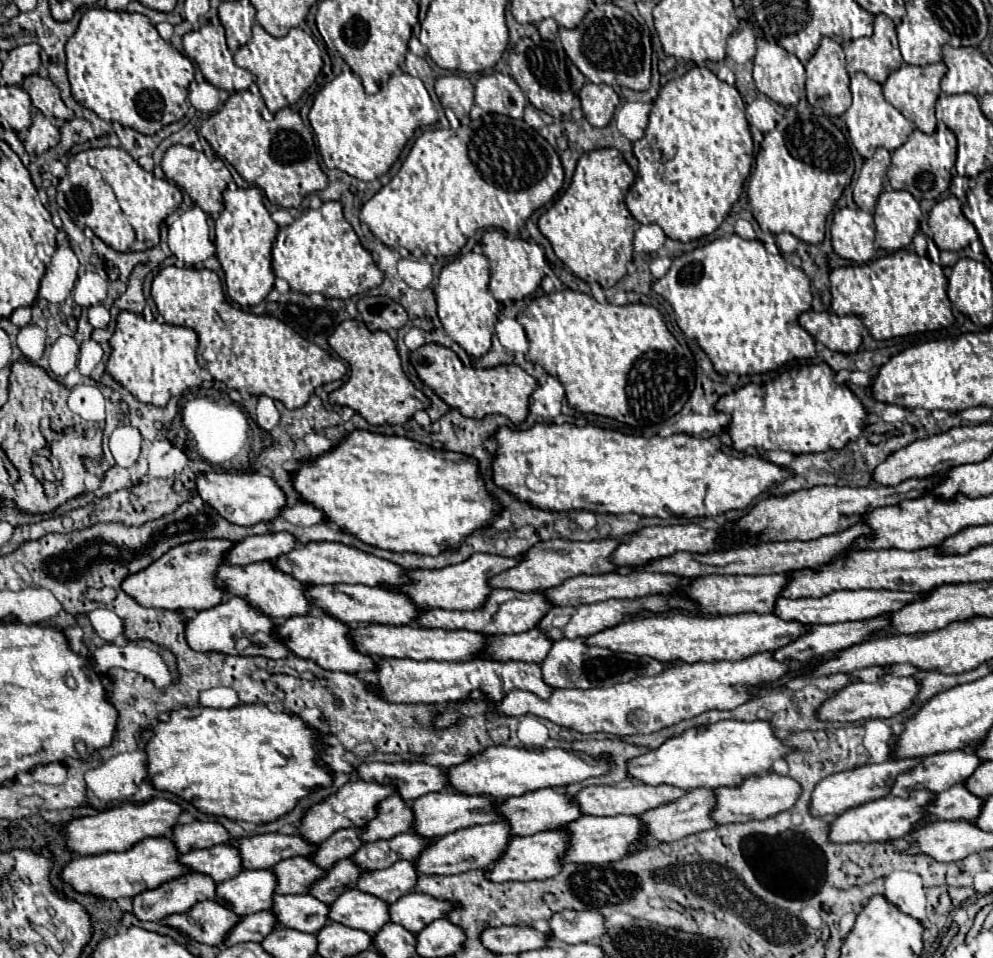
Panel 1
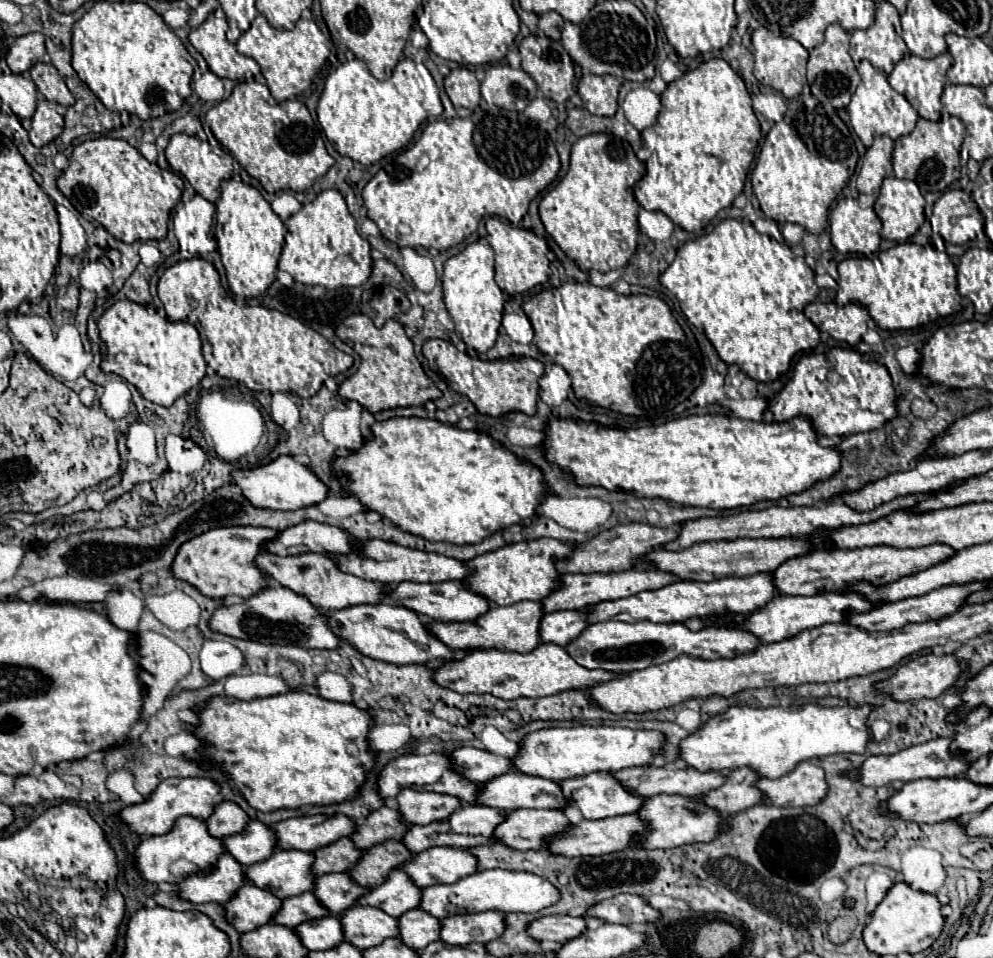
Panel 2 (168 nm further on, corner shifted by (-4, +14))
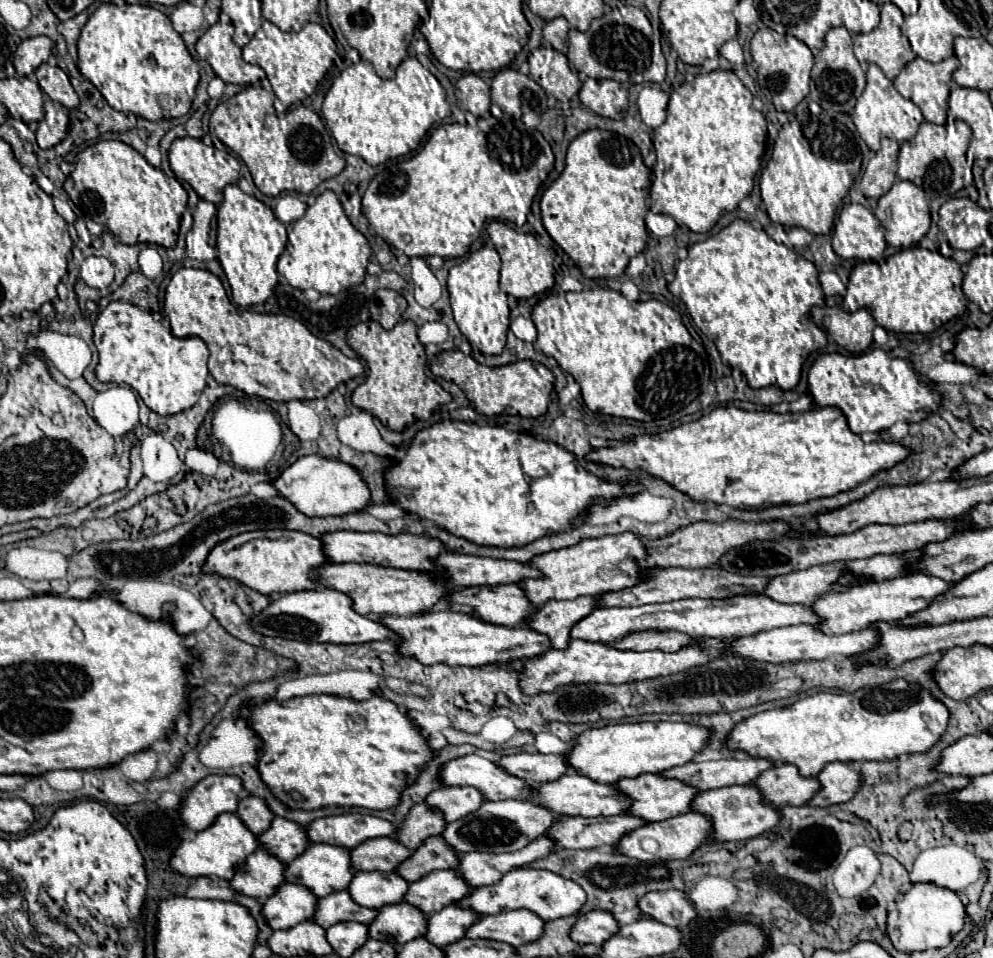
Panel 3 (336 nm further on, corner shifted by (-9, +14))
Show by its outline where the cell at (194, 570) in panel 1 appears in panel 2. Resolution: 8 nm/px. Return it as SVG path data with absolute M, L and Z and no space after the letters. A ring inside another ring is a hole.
M254 526L214 528L182 544L178 556L174 558L172 572L176 578L182 578L188 584L196 586L204 596L224 598L236 594L242 598L250 598L268 586L268 576L256 566L254 558L262 554L264 544L268 540L274 540L276 536L278 530L272 528L254 528Z

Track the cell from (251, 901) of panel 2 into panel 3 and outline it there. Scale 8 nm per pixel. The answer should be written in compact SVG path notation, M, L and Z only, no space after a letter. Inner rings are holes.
M283 884L275 896L263 902L261 916L273 930L285 930L299 922L311 920L315 912L317 896L297 884Z

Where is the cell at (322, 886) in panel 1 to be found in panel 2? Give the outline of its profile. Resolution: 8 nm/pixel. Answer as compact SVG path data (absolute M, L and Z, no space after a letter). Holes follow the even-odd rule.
M388 840L384 844L378 844L370 850L366 850L366 856L358 860L358 868L350 872L358 884L370 884L370 886L380 886L382 882L388 880L388 874L410 862L414 858L414 852L410 852L402 842Z

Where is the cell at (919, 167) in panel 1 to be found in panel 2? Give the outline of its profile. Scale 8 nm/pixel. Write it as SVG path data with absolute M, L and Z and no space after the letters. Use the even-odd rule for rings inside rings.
M942 116L938 122L918 120L914 132L894 142L892 156L896 178L914 180L922 192L944 192L960 178L960 149L966 128L958 118Z

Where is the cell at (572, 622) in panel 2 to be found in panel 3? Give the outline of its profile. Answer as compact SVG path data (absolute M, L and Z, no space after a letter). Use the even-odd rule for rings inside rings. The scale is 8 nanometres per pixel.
M763 594L755 596L733 596L727 600L673 600L663 604L645 604L645 606L631 606L631 608L595 608L587 620L579 620L575 628L571 628L571 638L581 638L587 642L615 642L623 638L627 632L633 630L679 630L689 636L711 638L719 636L721 640L751 636L761 630L771 630L779 626L793 626L793 624L817 624L819 618L813 614L811 608L799 604L779 604Z

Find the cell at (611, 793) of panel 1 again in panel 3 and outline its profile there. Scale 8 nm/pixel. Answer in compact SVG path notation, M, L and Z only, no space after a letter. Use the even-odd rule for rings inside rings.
M723 758L715 762L683 764L683 768L671 768L671 772L659 772L659 776L675 776L675 780L695 784L699 792L705 792L735 784L749 784L771 764L773 762L761 758Z

